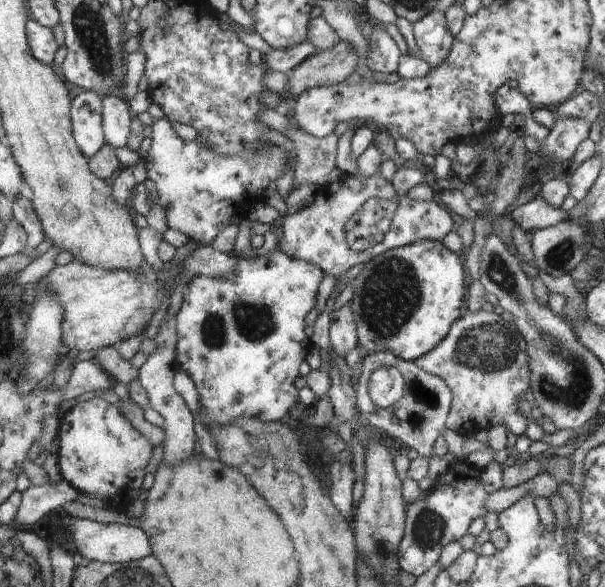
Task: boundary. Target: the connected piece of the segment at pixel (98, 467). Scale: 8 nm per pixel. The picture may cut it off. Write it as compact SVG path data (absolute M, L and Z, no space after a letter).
M97 396L77 402L73 409L58 419L58 466L62 479L80 493L111 503L117 501L117 511L126 515L133 501L143 492L141 484L146 476L146 466L150 464L150 457L155 446L132 426L116 405L109 403L102 397Z

